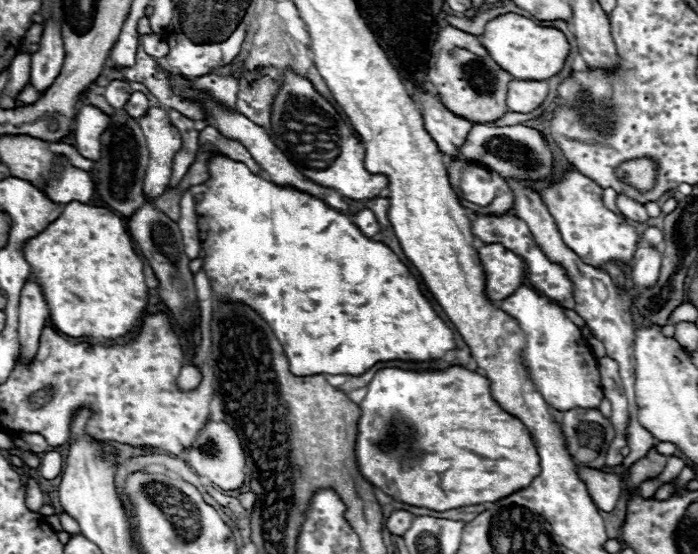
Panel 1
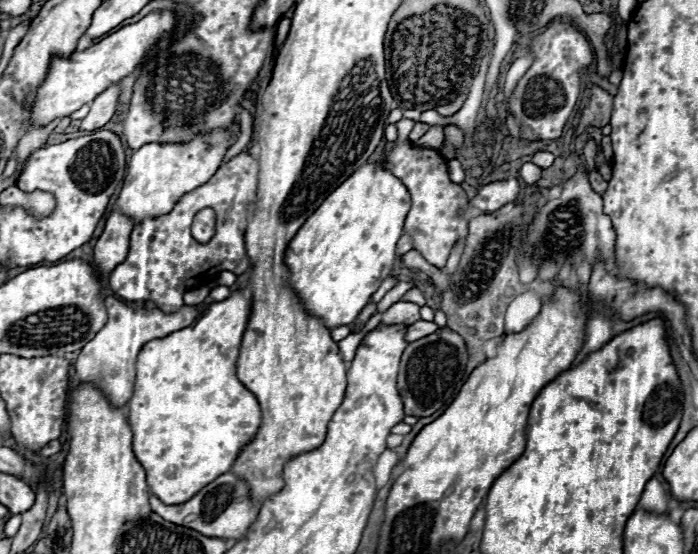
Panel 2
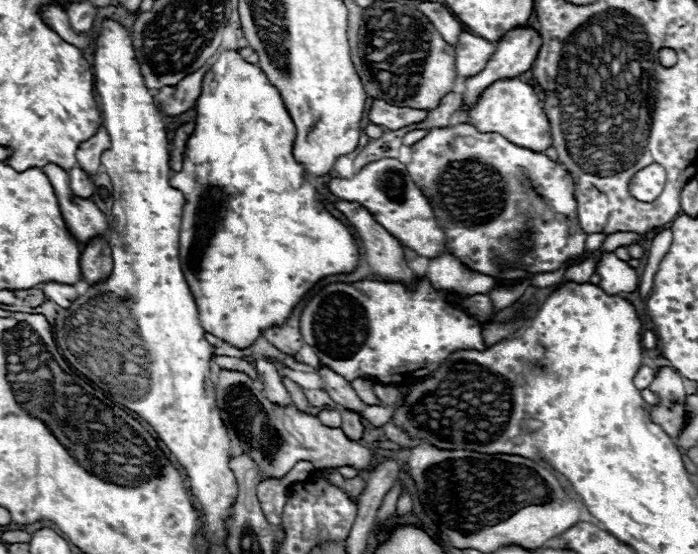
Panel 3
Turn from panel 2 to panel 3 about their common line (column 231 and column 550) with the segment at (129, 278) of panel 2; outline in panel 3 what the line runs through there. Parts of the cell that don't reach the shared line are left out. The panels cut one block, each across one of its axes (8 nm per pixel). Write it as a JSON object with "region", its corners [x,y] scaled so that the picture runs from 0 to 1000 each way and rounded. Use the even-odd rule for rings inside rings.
{"region":[[[676,224],[616,235],[610,249],[587,267],[587,274],[590,292],[585,296],[585,310],[602,347],[613,357],[628,404],[639,419],[642,455],[650,458],[670,487],[719,505],[719,487],[739,484],[756,495],[794,491],[808,473],[831,466],[840,455],[840,422],[825,397],[819,318],[805,296],[791,292],[782,278],[742,267],[708,238],[685,238]],[[751,422],[759,440],[756,451],[751,451]]]}

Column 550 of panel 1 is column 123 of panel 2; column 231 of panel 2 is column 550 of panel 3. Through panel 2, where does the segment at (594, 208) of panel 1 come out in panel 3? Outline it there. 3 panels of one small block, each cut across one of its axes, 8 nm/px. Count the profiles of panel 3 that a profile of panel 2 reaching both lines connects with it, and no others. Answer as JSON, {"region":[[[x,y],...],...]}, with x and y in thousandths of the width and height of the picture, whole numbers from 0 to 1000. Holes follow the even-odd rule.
{"region":[[[742,141],[708,148],[696,166],[688,173],[685,188],[673,199],[670,220],[682,227],[688,238],[711,238],[731,253],[734,260],[762,271],[762,274],[782,274],[791,264],[791,242],[785,213],[774,191],[774,181],[762,155],[745,148]]]}

